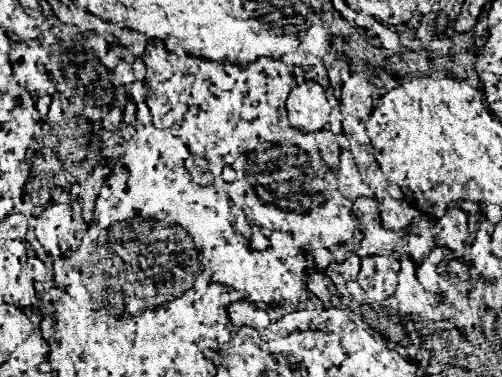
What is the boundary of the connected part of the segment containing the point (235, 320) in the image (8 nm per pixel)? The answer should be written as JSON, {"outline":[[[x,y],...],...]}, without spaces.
{"outline":[[[250,300],[234,302],[228,308],[228,316],[230,316],[230,322],[234,326],[248,324],[248,326],[254,326],[254,328],[262,328],[262,326],[266,326],[270,322],[264,306],[256,304],[256,302],[250,302]]]}

